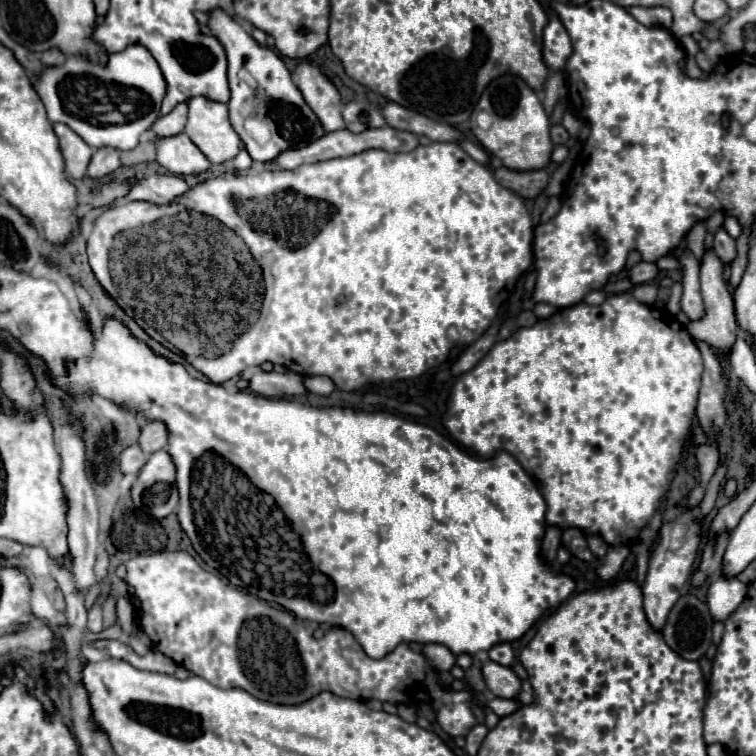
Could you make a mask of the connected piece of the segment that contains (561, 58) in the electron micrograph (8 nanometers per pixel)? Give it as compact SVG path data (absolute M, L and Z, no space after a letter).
M552 16L548 26L544 28L544 62L550 70L562 70L568 56L572 54L572 42L566 34L558 16Z

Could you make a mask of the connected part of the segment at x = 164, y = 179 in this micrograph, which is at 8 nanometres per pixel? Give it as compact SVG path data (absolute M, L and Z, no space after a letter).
M142 174L140 182L126 196L128 200L146 200L154 204L170 204L188 192L188 184L180 176L170 174Z

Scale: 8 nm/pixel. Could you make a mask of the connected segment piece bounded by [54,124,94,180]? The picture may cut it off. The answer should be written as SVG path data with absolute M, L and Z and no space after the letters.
M54 124L54 132L60 140L60 152L64 158L64 170L68 174L68 178L74 178L74 180L84 178L86 166L88 166L94 150L66 124Z

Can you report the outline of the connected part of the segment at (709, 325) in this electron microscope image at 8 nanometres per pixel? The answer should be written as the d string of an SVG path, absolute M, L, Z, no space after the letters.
M706 252L702 258L702 266L700 266L700 292L702 292L702 300L704 300L704 314L698 320L690 320L686 322L686 330L690 332L690 336L698 342L706 342L708 346L716 348L722 358L726 358L726 354L730 354L730 346L734 346L738 334L738 324L734 318L734 300L726 288L726 282L722 278L722 268L724 264L716 258L714 252Z

